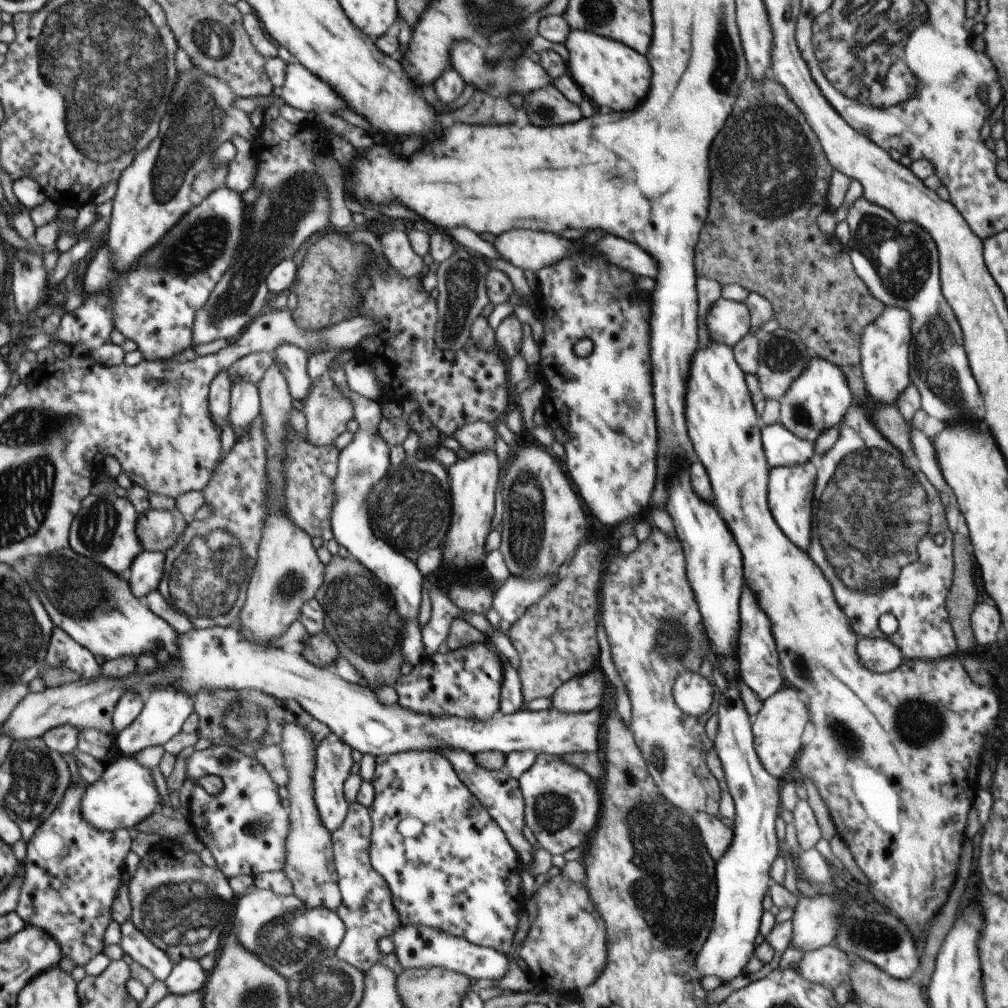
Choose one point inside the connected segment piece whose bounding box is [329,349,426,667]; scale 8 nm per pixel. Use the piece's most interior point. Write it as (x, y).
(364, 462)

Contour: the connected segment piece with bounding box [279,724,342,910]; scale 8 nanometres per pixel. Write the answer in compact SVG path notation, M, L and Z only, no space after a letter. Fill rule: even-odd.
M286 724L282 728L279 744L284 754L284 768L288 770L288 834L286 834L286 862L283 872L294 888L294 896L300 898L308 910L328 908L337 910L342 904L338 875L334 866L331 834L322 826L314 800L313 771L315 764L314 740L306 728Z

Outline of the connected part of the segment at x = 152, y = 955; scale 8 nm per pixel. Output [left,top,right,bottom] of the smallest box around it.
[119,919,173,982]

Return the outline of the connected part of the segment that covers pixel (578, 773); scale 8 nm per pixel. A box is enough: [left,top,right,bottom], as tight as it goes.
[519,754,602,855]

